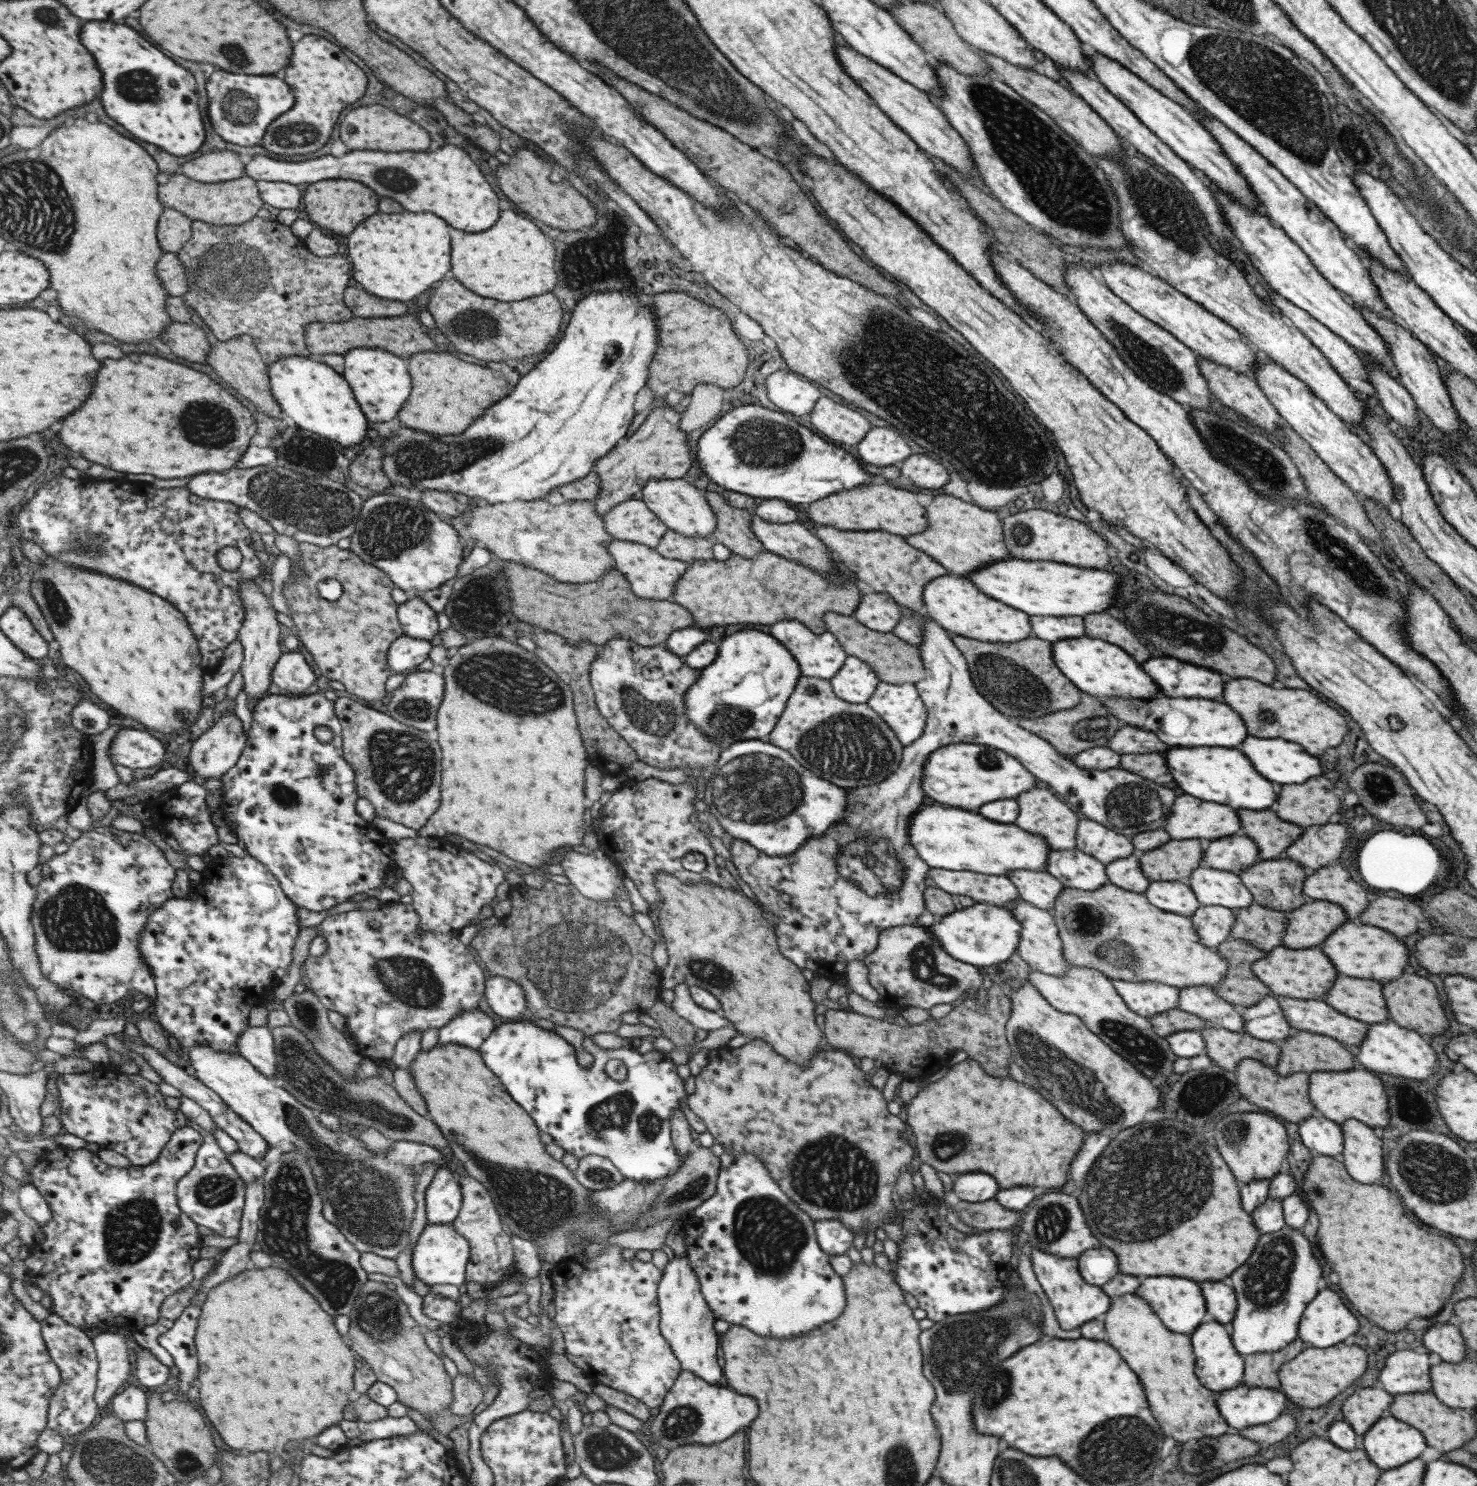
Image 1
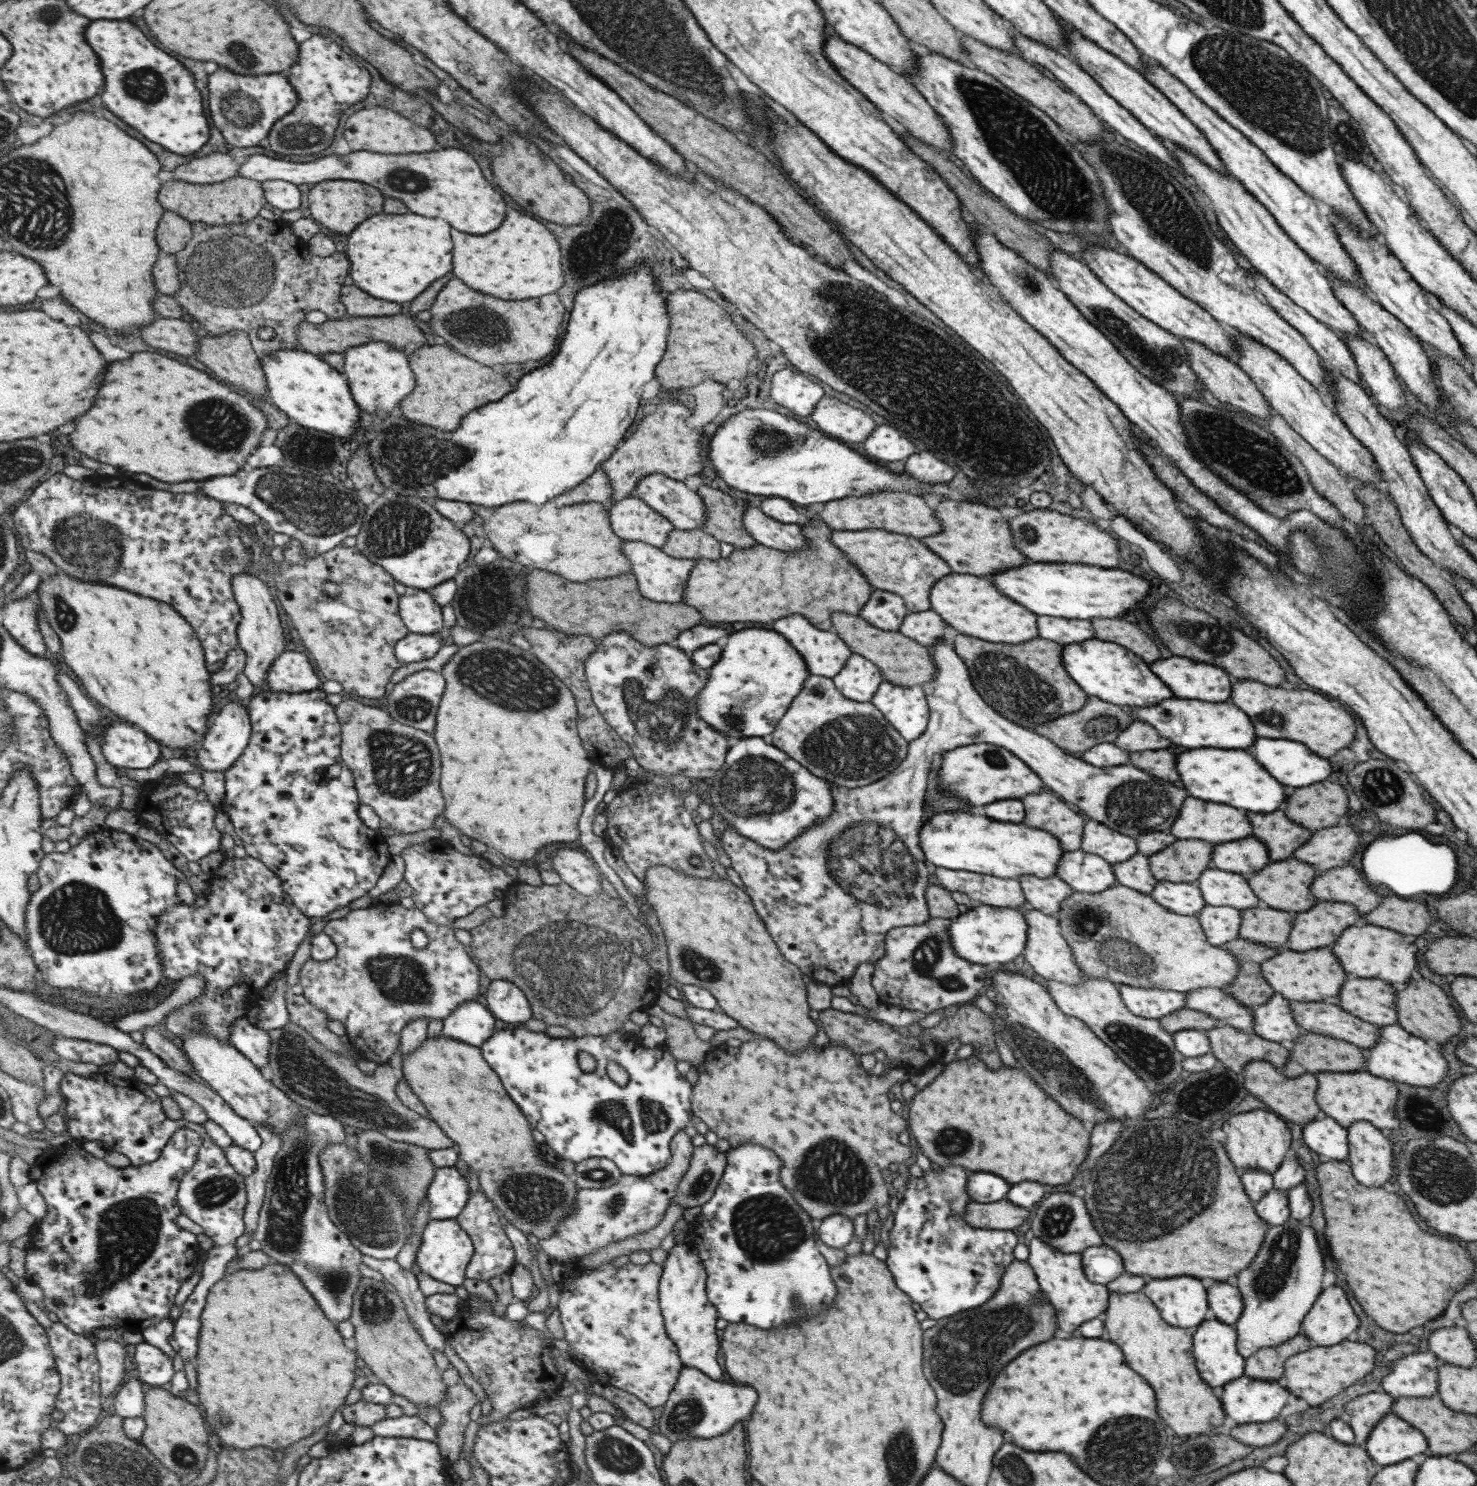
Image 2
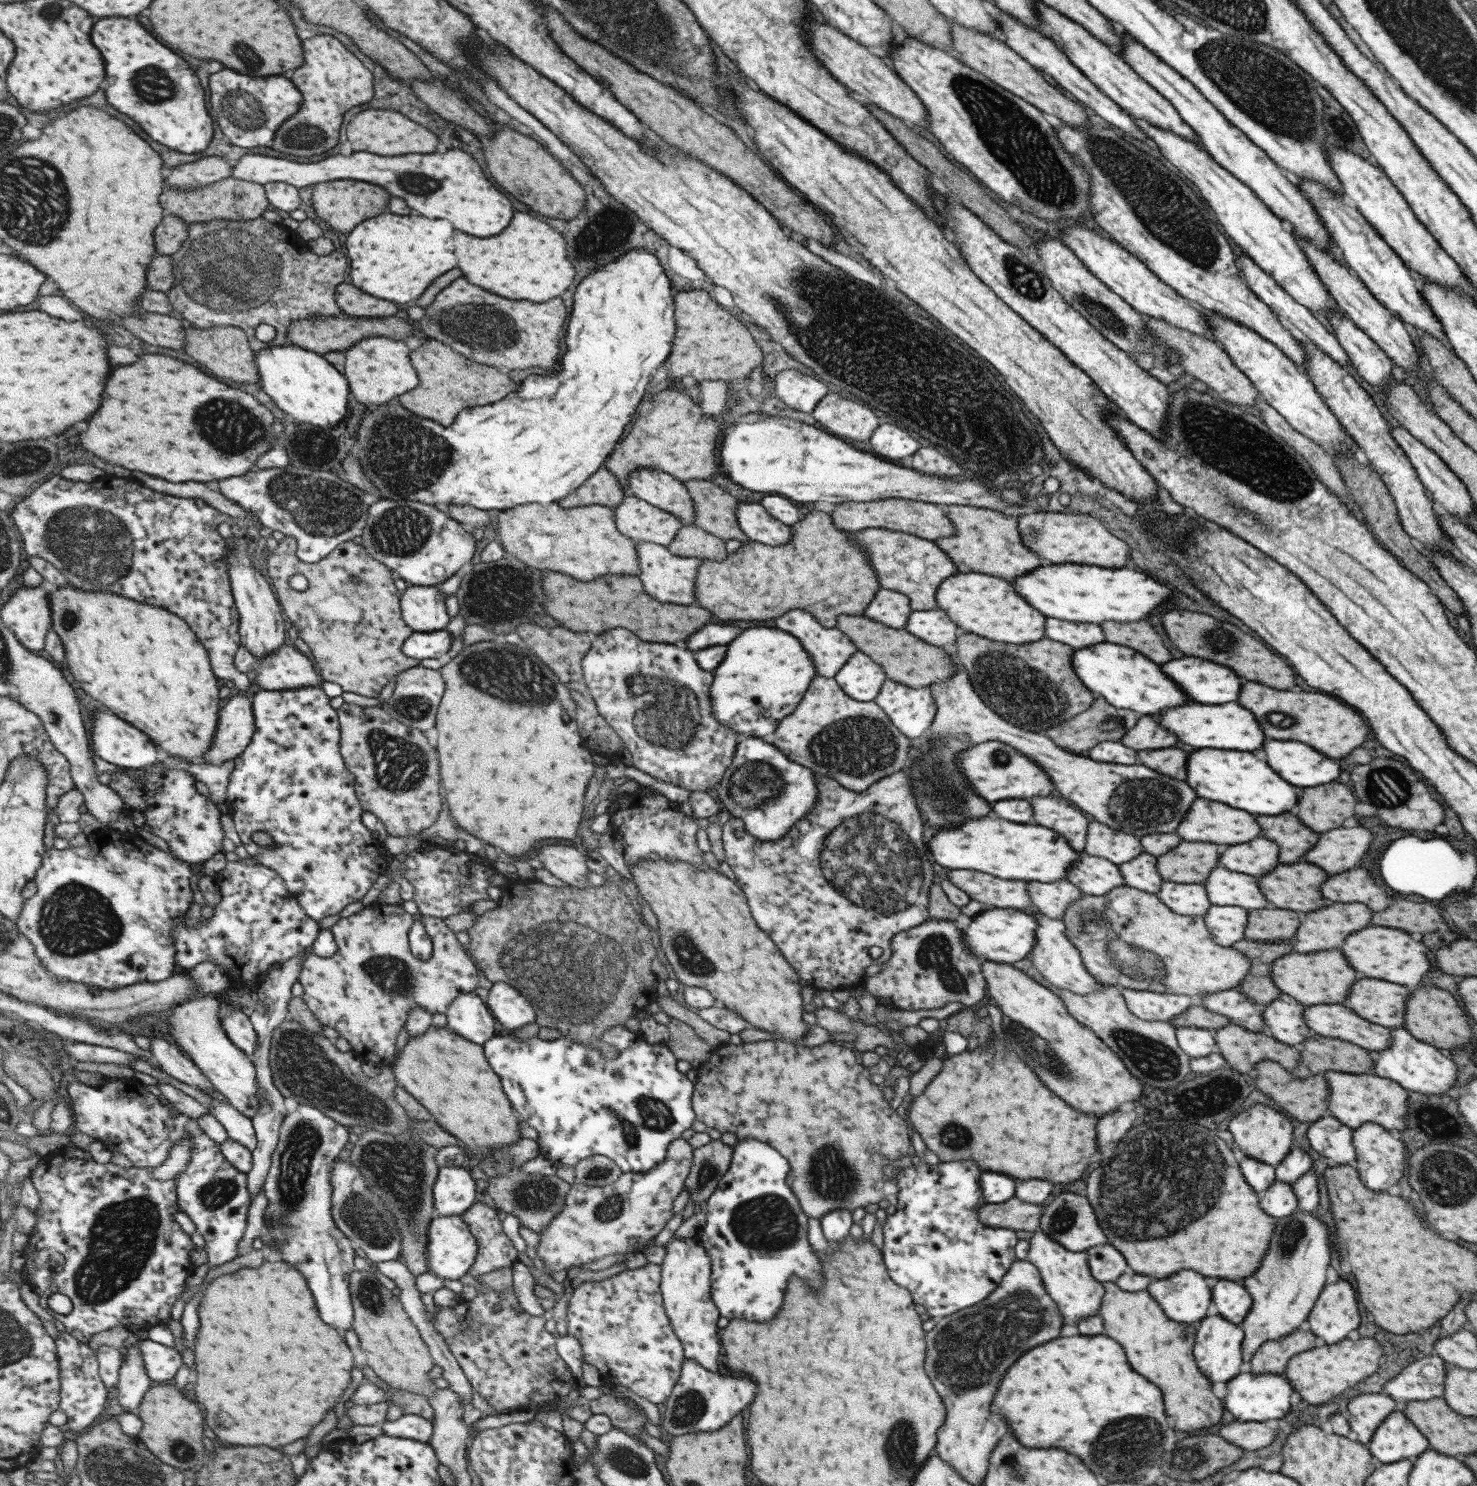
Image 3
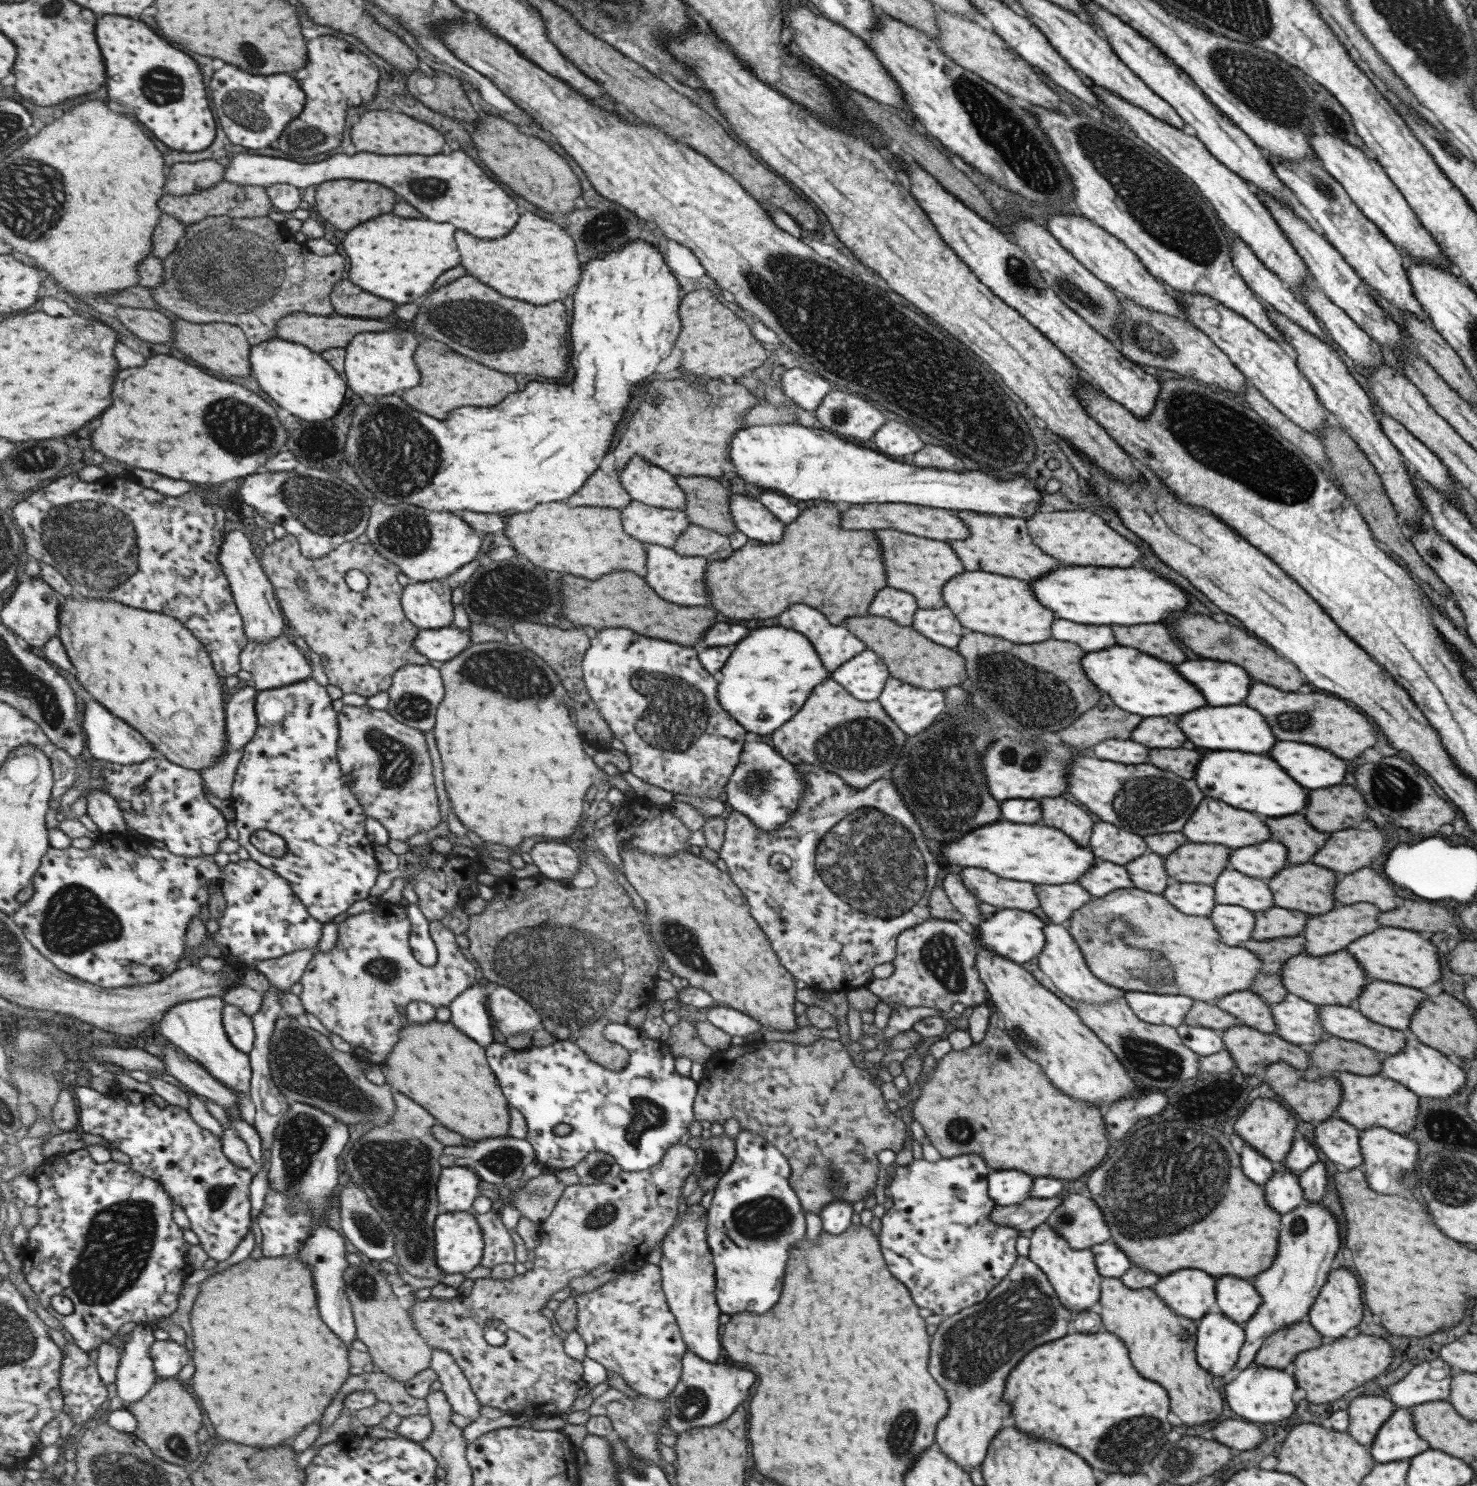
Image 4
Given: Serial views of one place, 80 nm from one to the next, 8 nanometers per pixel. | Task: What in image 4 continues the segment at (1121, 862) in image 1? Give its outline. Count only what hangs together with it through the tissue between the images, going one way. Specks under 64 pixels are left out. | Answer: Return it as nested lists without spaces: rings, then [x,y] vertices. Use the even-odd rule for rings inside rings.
[[[1143,854],[1137,860],[1124,864],[1132,886],[1145,892],[1160,895],[1169,883],[1163,866],[1164,860],[1157,854]]]

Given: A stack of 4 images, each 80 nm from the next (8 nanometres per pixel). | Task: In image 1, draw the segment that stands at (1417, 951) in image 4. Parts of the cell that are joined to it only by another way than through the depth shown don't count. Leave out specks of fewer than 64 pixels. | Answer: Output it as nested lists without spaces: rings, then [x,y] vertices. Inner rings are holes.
[[[1345,922],[1341,928],[1331,932],[1331,936],[1327,936],[1327,940],[1319,948],[1333,962],[1339,974],[1353,978],[1361,976],[1365,980],[1399,978],[1403,974],[1403,966],[1407,964],[1407,952],[1409,952],[1403,946],[1403,942],[1399,942],[1395,936],[1389,936],[1389,932],[1371,926],[1355,926],[1351,922]]]

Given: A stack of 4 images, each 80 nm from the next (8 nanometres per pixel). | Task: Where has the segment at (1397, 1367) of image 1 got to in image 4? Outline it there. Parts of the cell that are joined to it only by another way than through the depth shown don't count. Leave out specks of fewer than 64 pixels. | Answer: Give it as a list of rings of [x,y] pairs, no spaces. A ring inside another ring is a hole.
[[[1431,1360],[1415,1364],[1399,1382],[1388,1386],[1387,1398],[1399,1408],[1435,1400],[1448,1400],[1453,1368],[1446,1362]]]

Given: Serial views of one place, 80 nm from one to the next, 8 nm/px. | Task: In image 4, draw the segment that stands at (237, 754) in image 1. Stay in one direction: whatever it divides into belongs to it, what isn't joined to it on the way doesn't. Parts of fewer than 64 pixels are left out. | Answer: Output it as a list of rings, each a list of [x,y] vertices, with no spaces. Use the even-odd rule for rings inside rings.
[[[244,683],[230,699],[225,709],[228,725],[228,748],[225,754],[237,752],[251,742],[259,728],[257,717],[257,696],[254,683]]]

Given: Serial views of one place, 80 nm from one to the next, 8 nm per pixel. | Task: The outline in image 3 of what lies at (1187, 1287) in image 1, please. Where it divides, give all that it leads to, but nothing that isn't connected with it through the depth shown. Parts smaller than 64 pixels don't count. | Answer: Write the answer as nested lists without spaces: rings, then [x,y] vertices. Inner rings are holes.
[[[1175,1272],[1154,1279],[1147,1294],[1163,1309],[1165,1316],[1178,1323],[1197,1324],[1211,1312],[1211,1294],[1205,1278],[1197,1272]]]

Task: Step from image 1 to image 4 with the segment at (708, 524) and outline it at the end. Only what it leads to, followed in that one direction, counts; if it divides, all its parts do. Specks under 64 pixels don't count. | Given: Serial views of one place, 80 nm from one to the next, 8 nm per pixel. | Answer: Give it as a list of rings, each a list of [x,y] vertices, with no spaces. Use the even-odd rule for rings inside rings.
[[[635,456],[619,472],[624,487],[634,500],[649,506],[667,507],[686,512],[688,497],[672,473]]]

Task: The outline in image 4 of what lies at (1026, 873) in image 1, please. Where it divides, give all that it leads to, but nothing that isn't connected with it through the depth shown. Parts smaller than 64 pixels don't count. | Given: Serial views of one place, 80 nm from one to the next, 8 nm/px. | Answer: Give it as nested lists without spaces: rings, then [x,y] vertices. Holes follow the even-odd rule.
[[[1077,883],[1039,885],[1034,884],[1038,906],[1053,924],[1066,924],[1070,914],[1089,902],[1092,896]]]

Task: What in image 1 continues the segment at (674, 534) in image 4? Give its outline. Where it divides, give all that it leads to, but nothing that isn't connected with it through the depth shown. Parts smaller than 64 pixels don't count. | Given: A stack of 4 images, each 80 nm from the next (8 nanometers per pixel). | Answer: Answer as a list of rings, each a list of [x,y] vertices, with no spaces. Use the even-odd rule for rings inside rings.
[[[635,498],[618,504],[604,515],[604,519],[615,540],[633,541],[654,549],[660,546],[661,539],[670,529],[644,500]]]

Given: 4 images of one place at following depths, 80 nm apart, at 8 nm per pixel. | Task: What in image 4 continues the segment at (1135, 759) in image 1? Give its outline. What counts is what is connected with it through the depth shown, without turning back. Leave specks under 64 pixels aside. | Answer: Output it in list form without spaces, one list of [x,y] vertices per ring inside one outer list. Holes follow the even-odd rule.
[[[1153,748],[1153,750],[1149,750],[1147,762],[1161,768],[1161,770],[1169,770],[1181,778],[1191,778],[1199,758],[1201,756],[1195,750],[1185,750],[1185,748],[1177,748],[1177,750],[1161,748],[1159,750],[1159,748]]]

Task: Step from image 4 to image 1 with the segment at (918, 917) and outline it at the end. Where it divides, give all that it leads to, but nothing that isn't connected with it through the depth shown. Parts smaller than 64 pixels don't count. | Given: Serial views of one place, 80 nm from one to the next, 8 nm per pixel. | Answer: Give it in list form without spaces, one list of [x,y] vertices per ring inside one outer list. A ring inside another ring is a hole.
[[[900,607],[900,620],[911,615],[920,616],[924,630],[917,647],[925,677],[913,686],[925,706],[926,721],[919,739],[903,748],[899,766],[881,782],[845,789],[845,816],[820,837],[805,840],[794,852],[769,856],[736,838],[732,838],[728,848],[730,861],[755,895],[756,902],[767,912],[780,915],[773,927],[781,954],[816,976],[842,978],[848,962],[864,962],[873,952],[882,930],[912,925],[923,914],[923,878],[929,867],[919,860],[909,844],[907,826],[923,798],[923,766],[927,756],[937,748],[961,742],[983,744],[1005,752],[1020,762],[1037,782],[1063,796],[1081,818],[1128,837],[1145,832],[1145,828],[1161,828],[1175,800],[1171,788],[1153,784],[1127,769],[1081,768],[1071,757],[1057,754],[1054,746],[999,713],[976,692],[965,659],[952,643],[951,634],[943,632],[923,611]]]

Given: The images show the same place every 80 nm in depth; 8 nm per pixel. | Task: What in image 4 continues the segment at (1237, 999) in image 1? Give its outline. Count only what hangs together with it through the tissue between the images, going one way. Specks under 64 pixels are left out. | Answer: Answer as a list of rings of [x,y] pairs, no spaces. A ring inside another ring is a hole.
[[[1293,936],[1266,941],[1250,938],[1239,944],[1257,956],[1262,964],[1249,990],[1261,997],[1264,1003],[1270,1005],[1285,998],[1287,992],[1280,979],[1281,967],[1290,957],[1301,954],[1303,942],[1301,936]]]

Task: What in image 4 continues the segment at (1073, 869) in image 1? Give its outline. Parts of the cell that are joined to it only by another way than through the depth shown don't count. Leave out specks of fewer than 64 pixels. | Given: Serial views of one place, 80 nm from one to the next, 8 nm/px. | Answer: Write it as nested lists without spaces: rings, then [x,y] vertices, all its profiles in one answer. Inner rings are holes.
[[[1096,859],[1094,865],[1078,878],[1077,884],[1092,897],[1101,898],[1112,890],[1131,887],[1132,880],[1123,866]]]

